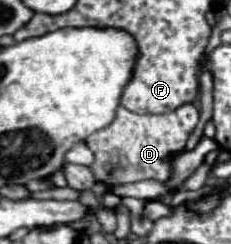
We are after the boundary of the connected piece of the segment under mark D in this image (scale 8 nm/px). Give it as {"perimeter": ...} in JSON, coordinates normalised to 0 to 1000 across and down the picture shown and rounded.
{"perimeter":[[[835,426],[775,434],[732,467],[584,467],[515,434],[498,492],[377,566],[377,590],[411,631],[394,697],[420,746],[481,762],[602,738],[714,746],[749,713],[749,656],[801,623],[801,590],[853,500],[861,459]]]}

